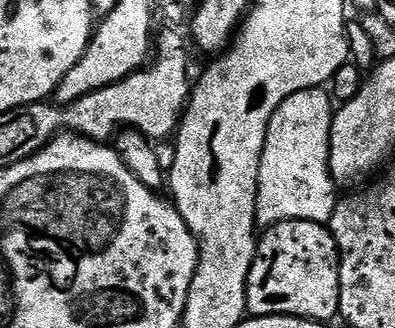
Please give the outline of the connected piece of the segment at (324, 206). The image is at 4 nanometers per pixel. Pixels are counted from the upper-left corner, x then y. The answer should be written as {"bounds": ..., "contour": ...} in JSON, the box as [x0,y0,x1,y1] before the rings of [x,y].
{"bounds":[256,87,338,228],"contour":[[[311,87],[286,97],[270,117],[256,198],[256,222],[261,228],[286,221],[331,224],[338,202],[338,188],[330,173],[333,114],[333,96],[324,87]]]}

